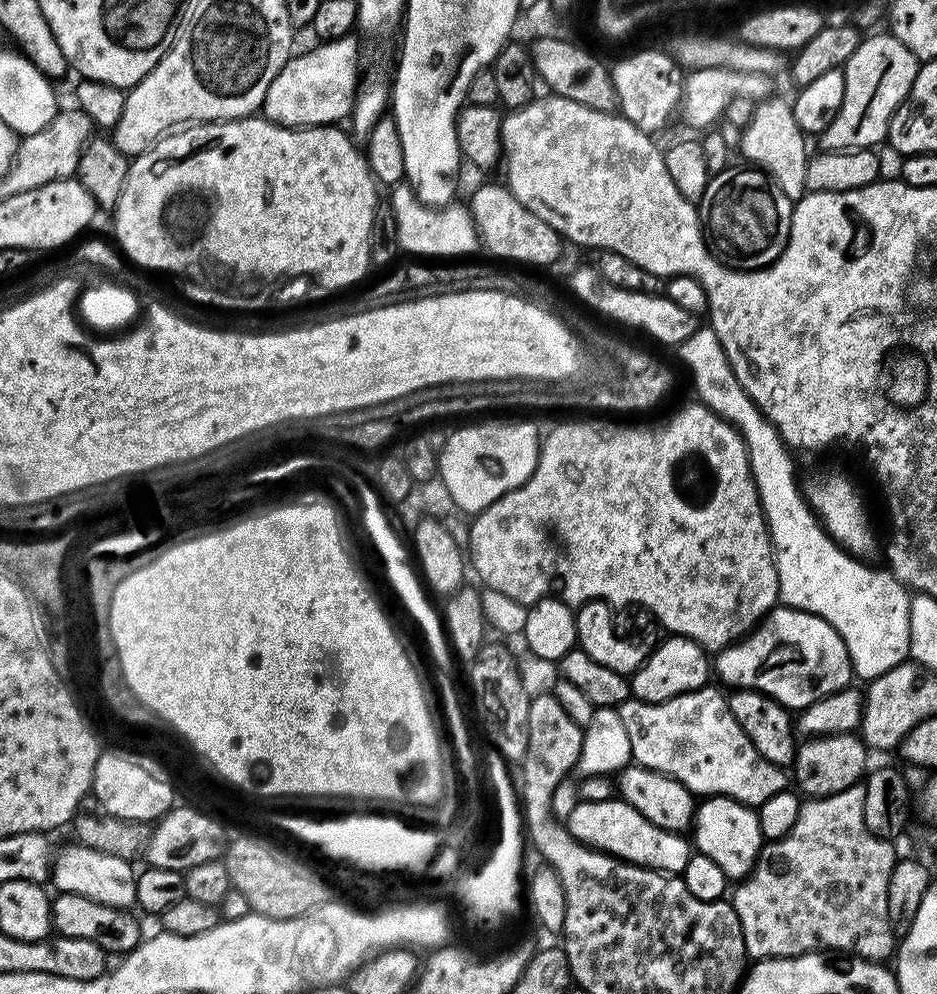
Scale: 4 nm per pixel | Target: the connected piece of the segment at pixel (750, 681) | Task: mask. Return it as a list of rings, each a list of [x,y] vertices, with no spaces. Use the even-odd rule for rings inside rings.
[[[787,606],[774,608],[743,640],[721,649],[714,658],[714,672],[730,687],[764,692],[789,710],[806,709],[814,701],[847,687],[854,678],[852,660],[838,632],[820,616]]]

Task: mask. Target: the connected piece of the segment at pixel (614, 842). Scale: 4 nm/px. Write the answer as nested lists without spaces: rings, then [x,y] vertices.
[[[622,798],[577,803],[566,819],[566,827],[575,840],[596,852],[606,852],[618,860],[626,860],[630,864],[639,864],[641,868],[659,870],[665,874],[683,873],[686,862],[694,854],[689,841],[687,844],[681,833],[667,832],[654,826],[654,822],[642,818],[642,814],[638,814],[638,810],[634,810],[634,806]]]

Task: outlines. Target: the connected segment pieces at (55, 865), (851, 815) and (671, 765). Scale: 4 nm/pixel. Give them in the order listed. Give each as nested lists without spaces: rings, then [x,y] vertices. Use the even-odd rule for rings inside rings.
[[[79,842],[71,843],[61,852],[59,849],[55,853],[50,869],[50,884],[56,887],[55,891],[73,892],[94,902],[102,902],[106,906],[131,909],[136,903],[137,869],[135,867],[132,869],[133,865],[129,861],[118,858],[114,854],[102,854]]]
[[[863,783],[850,786],[850,790],[841,790],[838,794],[830,794],[830,798],[805,799],[798,810],[798,822],[794,822],[794,830],[780,840],[770,840],[760,849],[760,856],[749,876],[735,885],[730,896],[733,910],[738,914],[738,922],[742,926],[742,938],[746,942],[746,950],[753,961],[779,960],[794,956],[805,956],[807,952],[821,954],[847,954],[852,958],[884,962],[897,951],[898,937],[890,926],[890,910],[886,910],[886,890],[890,887],[890,870],[894,870],[898,853],[897,845],[890,840],[878,838],[866,826],[866,790]]]
[[[712,686],[675,696],[661,704],[647,704],[633,698],[622,702],[618,711],[626,735],[630,738],[631,759],[641,768],[661,772],[682,782],[682,786],[689,788],[697,797],[728,796],[740,804],[758,806],[766,802],[766,798],[789,787],[789,773],[776,764],[766,762],[766,758],[754,750],[754,742],[746,738],[746,730],[742,730],[734,714],[730,714],[725,693],[715,692]]]

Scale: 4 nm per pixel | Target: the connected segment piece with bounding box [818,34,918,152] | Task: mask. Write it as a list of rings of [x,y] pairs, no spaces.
[[[865,35],[858,50],[854,50],[854,54],[850,54],[850,58],[844,63],[842,106],[834,122],[830,122],[830,126],[819,133],[819,147],[826,152],[846,152],[854,148],[875,149],[883,145],[888,138],[890,118],[907,98],[910,86],[914,86],[917,67],[918,61],[914,53],[902,46],[896,36]]]

